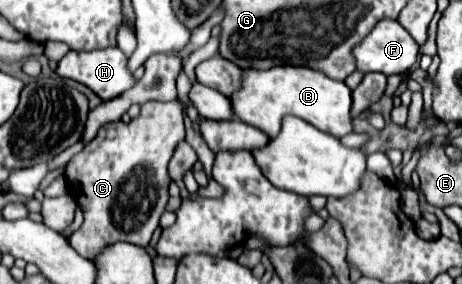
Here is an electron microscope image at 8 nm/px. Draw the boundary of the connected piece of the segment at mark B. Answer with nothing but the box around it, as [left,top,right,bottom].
[230,66,352,138]

